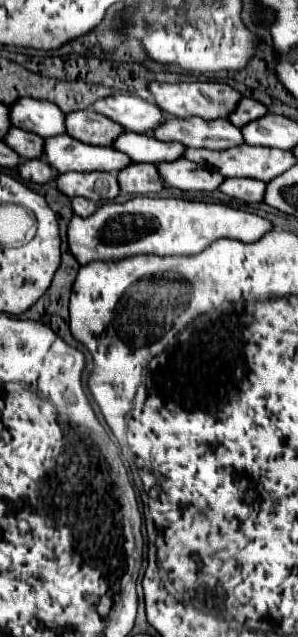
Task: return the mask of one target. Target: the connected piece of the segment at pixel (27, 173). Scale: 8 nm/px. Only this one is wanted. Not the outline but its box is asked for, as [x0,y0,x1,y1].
[16,159,54,183]

